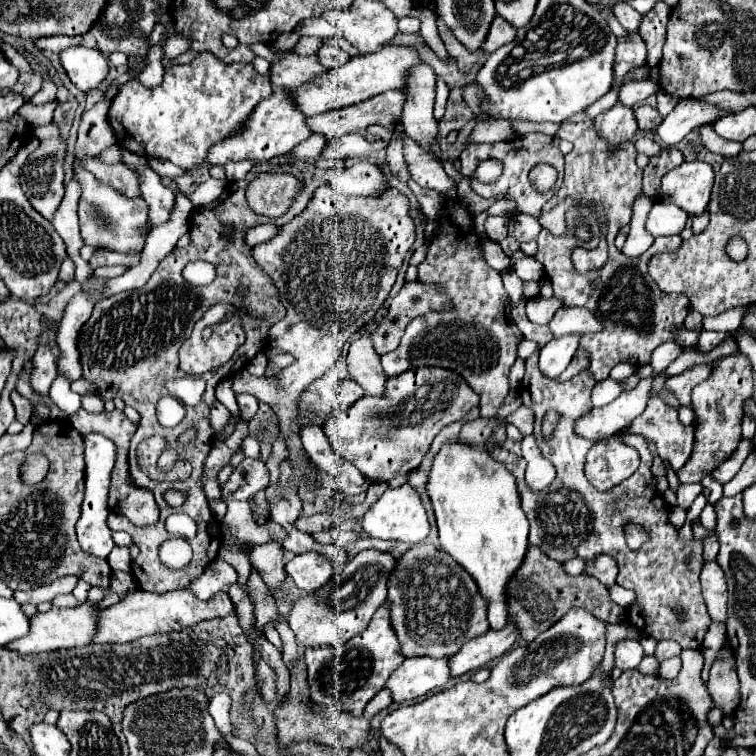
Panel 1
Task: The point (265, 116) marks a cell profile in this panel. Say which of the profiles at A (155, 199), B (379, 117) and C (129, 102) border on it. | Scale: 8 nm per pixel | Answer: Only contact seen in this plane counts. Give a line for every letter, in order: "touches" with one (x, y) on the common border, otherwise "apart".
A: apart
B: touches (307, 127)
C: touches (240, 126)

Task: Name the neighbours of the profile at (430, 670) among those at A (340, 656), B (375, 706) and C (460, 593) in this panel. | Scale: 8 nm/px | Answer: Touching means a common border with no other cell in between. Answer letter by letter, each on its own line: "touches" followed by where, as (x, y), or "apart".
A: touches (391, 673)
B: touches (390, 694)
C: touches (426, 655)

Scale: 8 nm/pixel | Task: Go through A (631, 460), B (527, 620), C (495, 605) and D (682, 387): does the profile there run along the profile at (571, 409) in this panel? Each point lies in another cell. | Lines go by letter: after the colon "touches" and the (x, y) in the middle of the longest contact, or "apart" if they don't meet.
A: touches (591, 483)
B: touches (546, 554)
C: touches (519, 498)
D: apart

